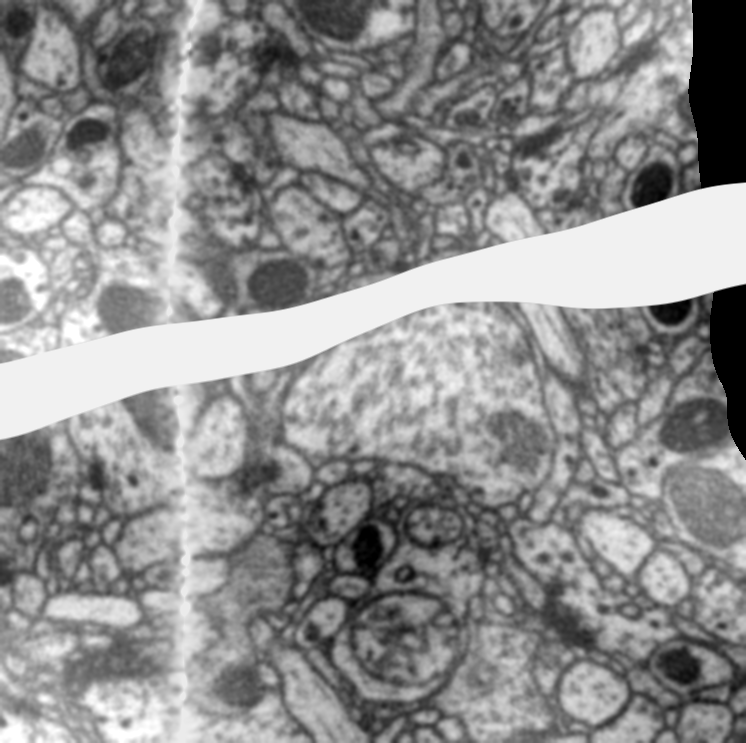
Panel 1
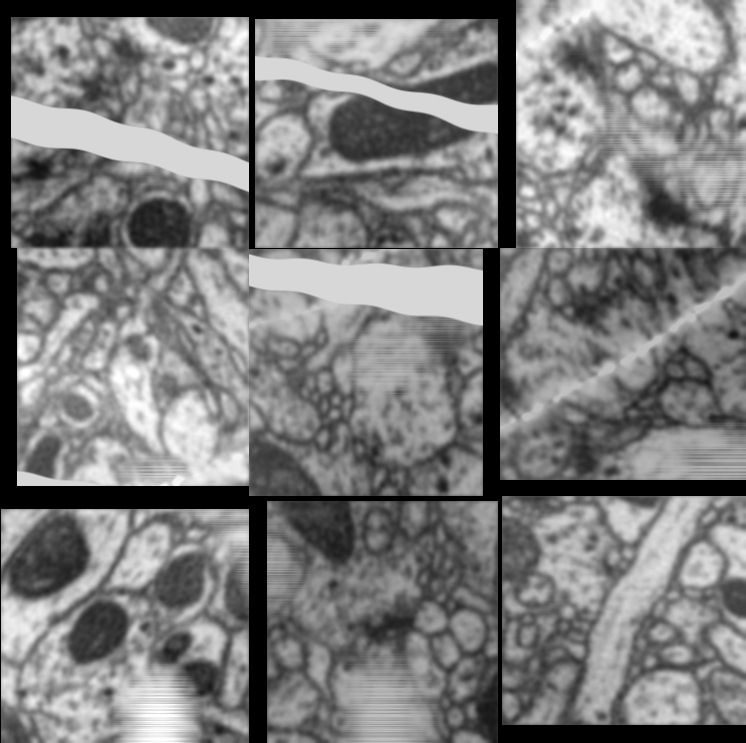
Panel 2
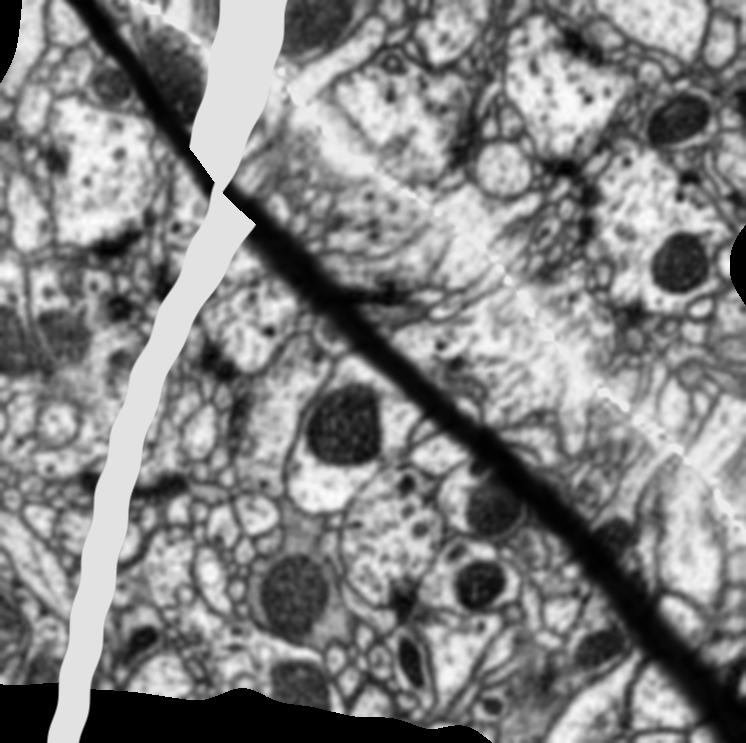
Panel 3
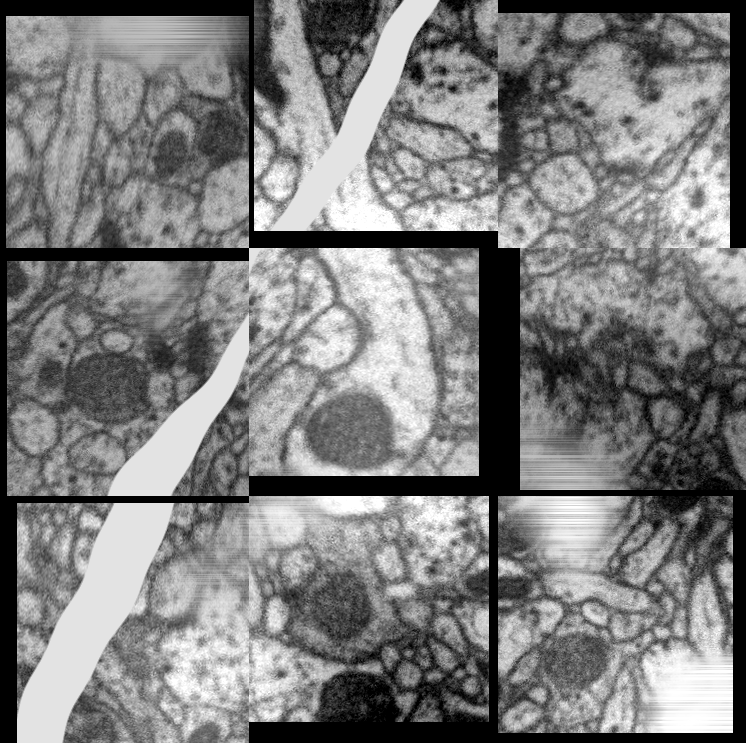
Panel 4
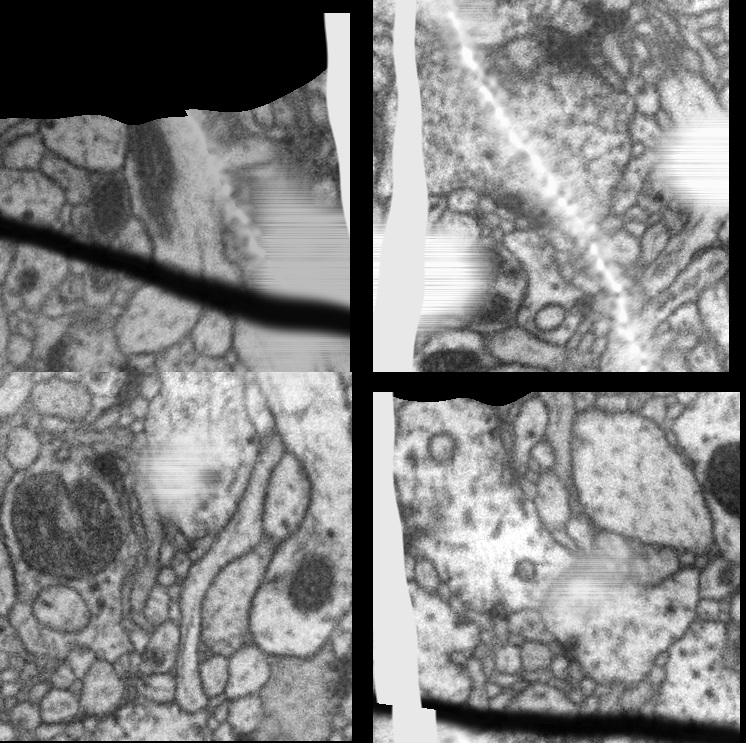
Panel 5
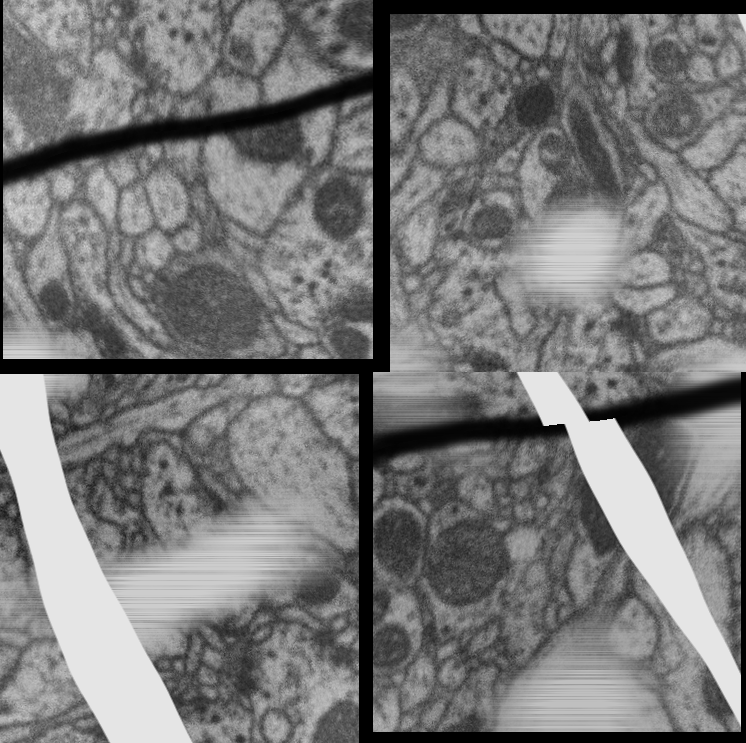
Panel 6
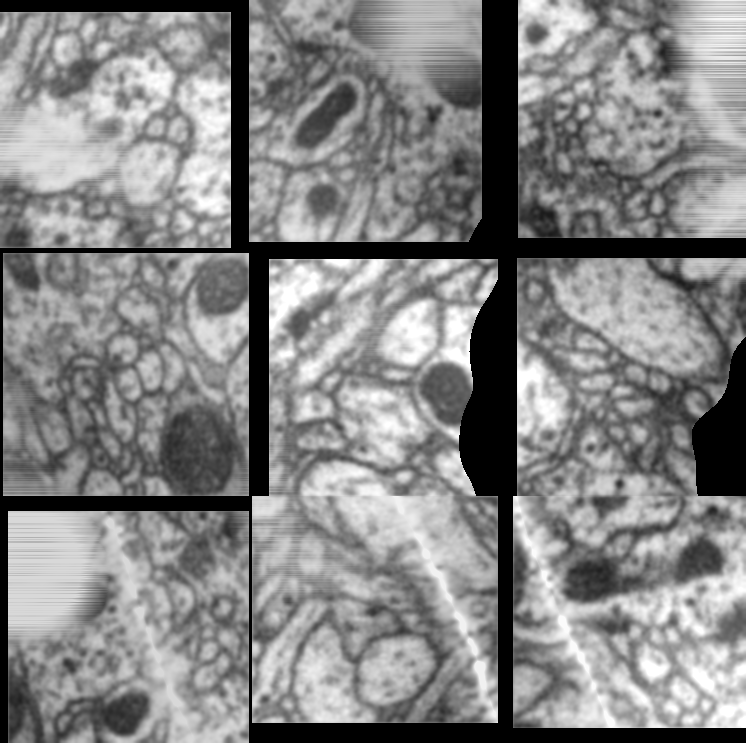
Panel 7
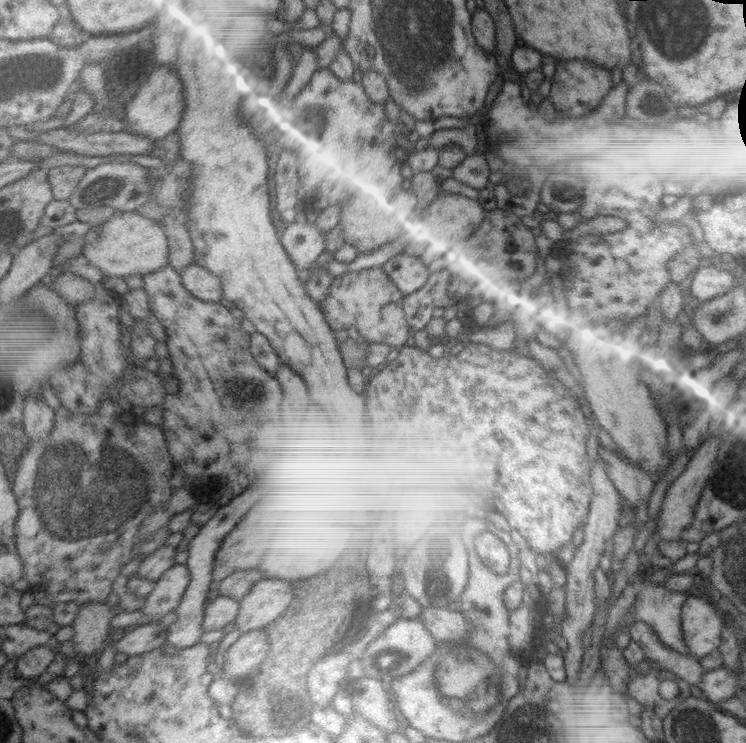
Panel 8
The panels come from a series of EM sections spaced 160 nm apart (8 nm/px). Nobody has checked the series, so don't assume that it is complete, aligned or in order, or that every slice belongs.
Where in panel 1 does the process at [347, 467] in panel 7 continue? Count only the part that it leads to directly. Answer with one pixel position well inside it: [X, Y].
[592, 694]

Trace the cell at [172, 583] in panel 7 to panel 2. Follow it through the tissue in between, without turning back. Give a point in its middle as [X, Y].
[240, 665]

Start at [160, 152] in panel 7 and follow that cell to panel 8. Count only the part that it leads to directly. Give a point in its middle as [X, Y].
[448, 220]

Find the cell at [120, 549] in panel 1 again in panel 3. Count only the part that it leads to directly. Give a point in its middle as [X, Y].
[266, 427]

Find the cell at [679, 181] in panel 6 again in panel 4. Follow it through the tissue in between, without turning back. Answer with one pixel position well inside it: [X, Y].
[434, 143]

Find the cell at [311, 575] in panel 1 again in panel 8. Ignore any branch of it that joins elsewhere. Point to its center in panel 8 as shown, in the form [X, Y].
[382, 554]

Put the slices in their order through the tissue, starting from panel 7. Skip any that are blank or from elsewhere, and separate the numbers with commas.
7, 2, 6, 3, 4, 5, 8, 1

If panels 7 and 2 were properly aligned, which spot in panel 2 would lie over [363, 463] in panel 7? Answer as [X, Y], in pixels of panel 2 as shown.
[687, 668]

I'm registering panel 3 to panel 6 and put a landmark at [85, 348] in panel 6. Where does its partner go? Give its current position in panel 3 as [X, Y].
[175, 658]

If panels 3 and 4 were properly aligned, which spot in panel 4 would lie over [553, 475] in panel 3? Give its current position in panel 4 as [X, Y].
[651, 447]

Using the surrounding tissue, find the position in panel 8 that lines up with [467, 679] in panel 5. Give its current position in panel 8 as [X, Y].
[399, 176]

